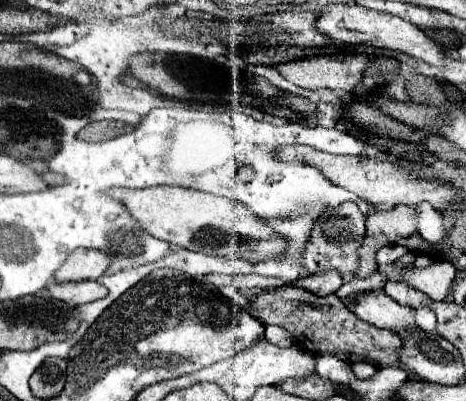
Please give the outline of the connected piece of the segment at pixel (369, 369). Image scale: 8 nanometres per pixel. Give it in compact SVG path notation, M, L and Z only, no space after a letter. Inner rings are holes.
M357 362L351 368L353 368L353 372L355 372L357 378L371 378L377 372L377 368L373 364L367 364L367 362Z

